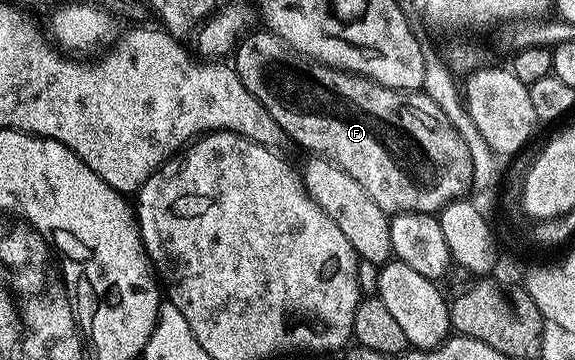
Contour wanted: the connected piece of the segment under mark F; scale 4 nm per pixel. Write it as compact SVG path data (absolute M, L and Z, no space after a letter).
M268 32L260 33L253 34L246 40L245 54L238 56L235 69L239 80L243 80L243 88L247 88L247 92L251 92L251 96L255 96L255 100L259 100L259 104L263 104L267 112L271 112L271 116L281 125L281 129L292 141L294 138L303 149L310 150L310 155L320 156L326 162L338 166L343 172L347 172L347 176L351 176L351 180L359 180L359 184L363 184L363 192L367 192L367 196L371 196L371 200L375 200L375 204L379 204L379 208L383 208L390 216L394 214L436 215L450 202L464 199L468 195L465 193L473 186L471 153L459 132L452 126L451 121L447 120L443 110L437 107L425 93L392 90L386 86L380 86L377 82L372 82L370 78L363 78L360 74L348 74L345 70L334 70L331 66L322 66L320 62L312 60L303 61L302 55L287 46L279 36Z

